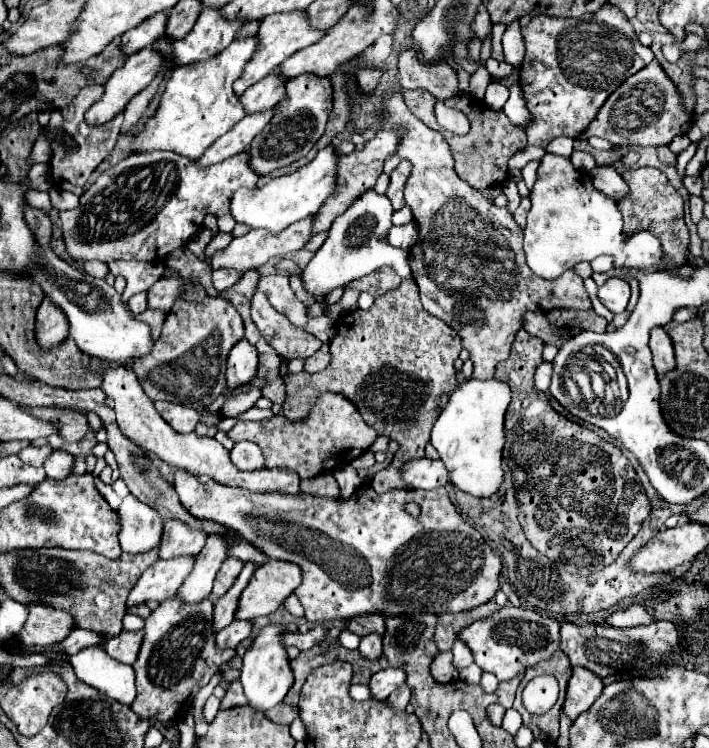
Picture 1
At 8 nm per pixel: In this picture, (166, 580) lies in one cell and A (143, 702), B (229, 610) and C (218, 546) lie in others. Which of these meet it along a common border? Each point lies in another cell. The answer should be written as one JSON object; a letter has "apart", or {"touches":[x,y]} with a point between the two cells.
{"A":{"touches":[167,598]},"B":"apart","C":{"touches":[188,574]}}

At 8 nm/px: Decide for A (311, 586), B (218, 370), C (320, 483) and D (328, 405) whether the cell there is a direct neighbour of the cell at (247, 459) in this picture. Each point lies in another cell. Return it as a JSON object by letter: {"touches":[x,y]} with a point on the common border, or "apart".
{"A":"apart","B":"apart","C":"apart","D":{"touches":[258,445]}}

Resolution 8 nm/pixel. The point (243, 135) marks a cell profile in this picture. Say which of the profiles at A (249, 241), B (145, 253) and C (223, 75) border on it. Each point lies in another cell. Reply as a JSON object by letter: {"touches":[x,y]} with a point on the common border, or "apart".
{"A":"apart","B":{"touches":[220,160]},"C":{"touches":[220,136]}}

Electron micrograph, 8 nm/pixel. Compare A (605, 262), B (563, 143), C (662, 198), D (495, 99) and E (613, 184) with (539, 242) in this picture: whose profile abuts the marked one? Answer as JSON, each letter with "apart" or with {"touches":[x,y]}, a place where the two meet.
{"A":{"touches":[604,254]},"B":{"touches":[558,154]},"C":{"touches":[651,232]},"D":"apart","E":{"touches":[601,190]}}

